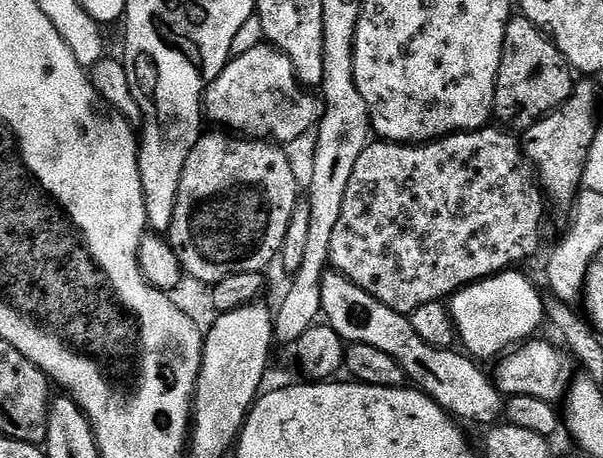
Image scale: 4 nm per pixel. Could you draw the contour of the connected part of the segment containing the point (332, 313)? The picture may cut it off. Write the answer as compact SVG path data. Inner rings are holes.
M334 271L324 272L321 307L326 324L331 325L337 335L341 335L343 342L352 345L369 343L369 347L377 347L377 351L393 355L393 359L397 359L397 363L401 363L407 372L408 382L414 383L420 393L432 397L446 413L460 422L472 421L475 425L491 427L502 418L499 416L503 413L503 405L505 409L504 394L499 392L488 370L486 373L483 370L486 368L478 360L455 347L442 349L425 343L425 339L413 331L408 314L385 307L385 303L373 299L369 291L361 291L361 287L357 287L345 275Z

